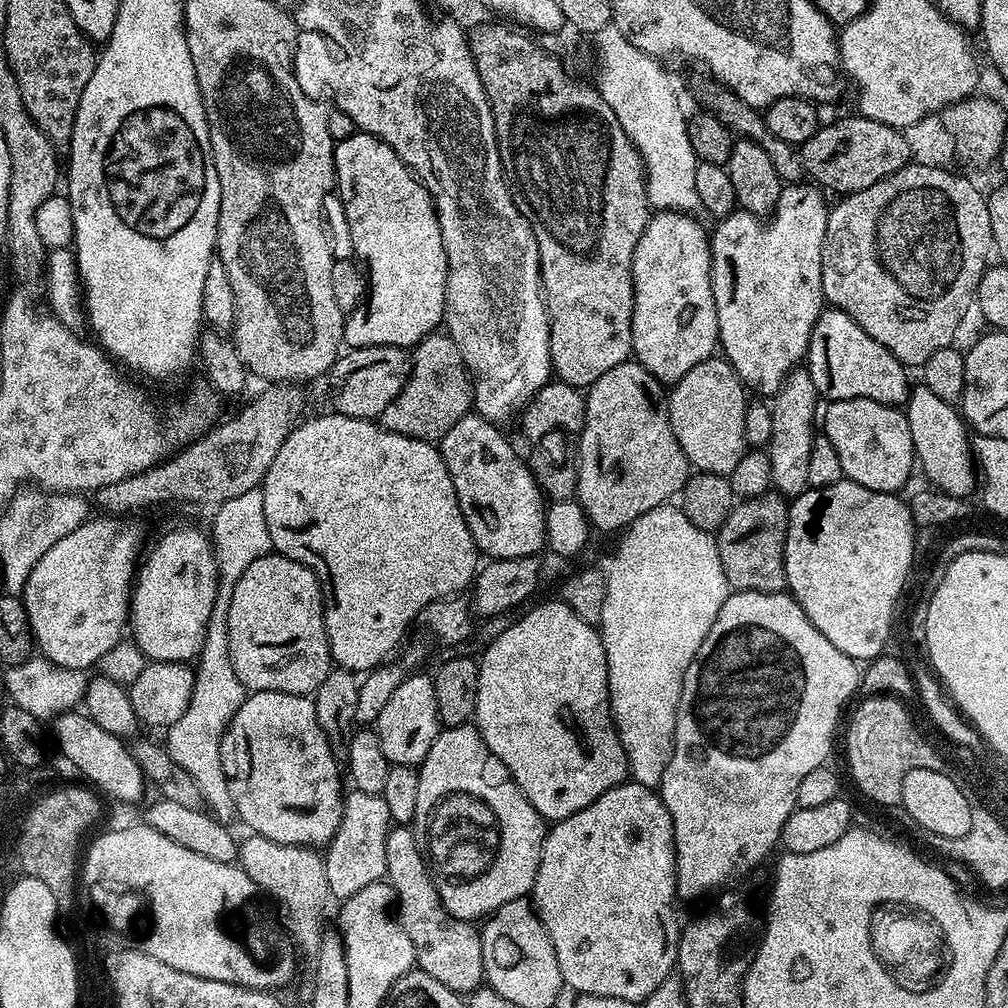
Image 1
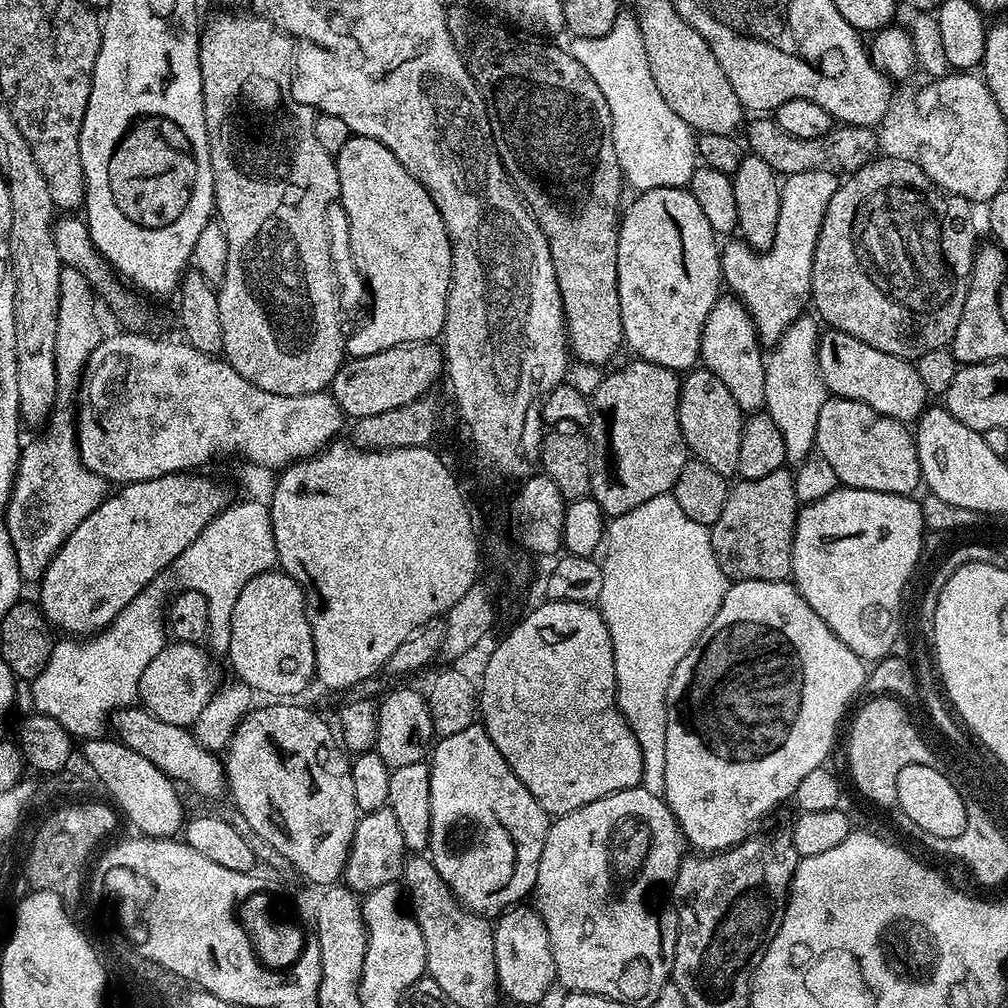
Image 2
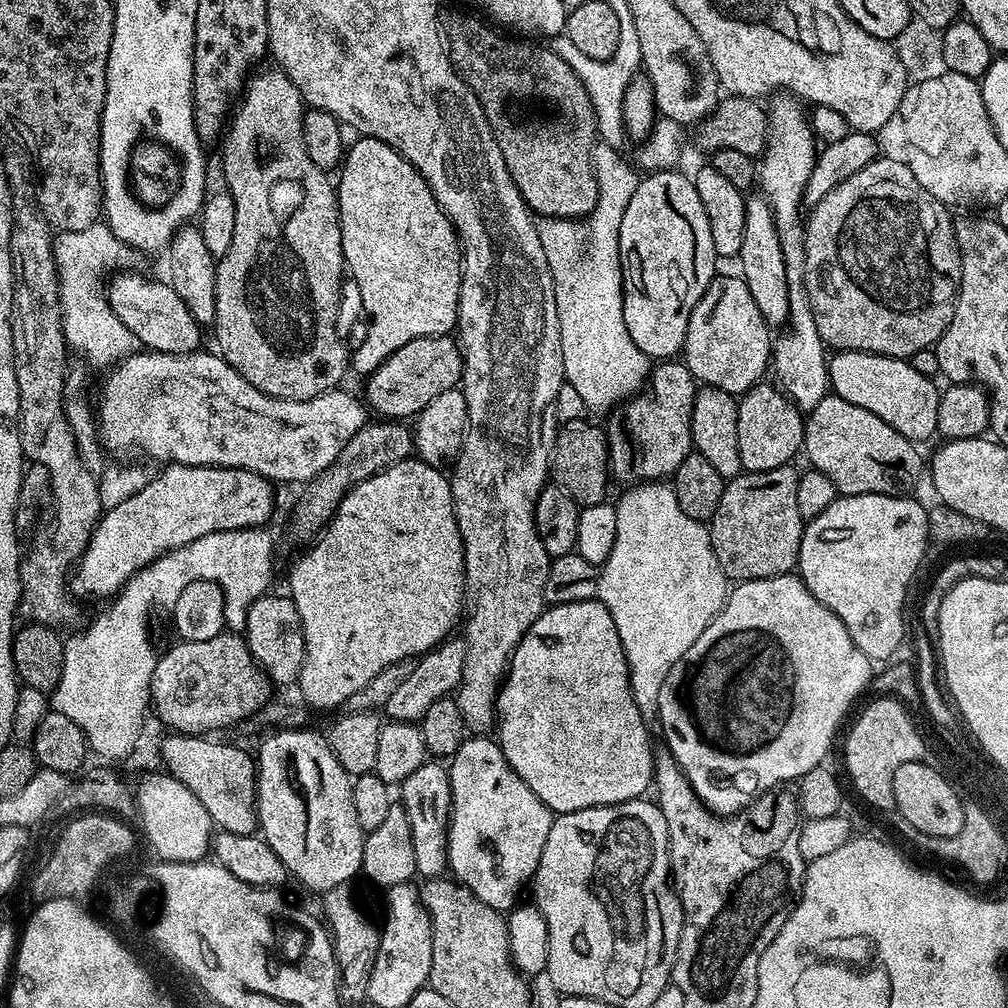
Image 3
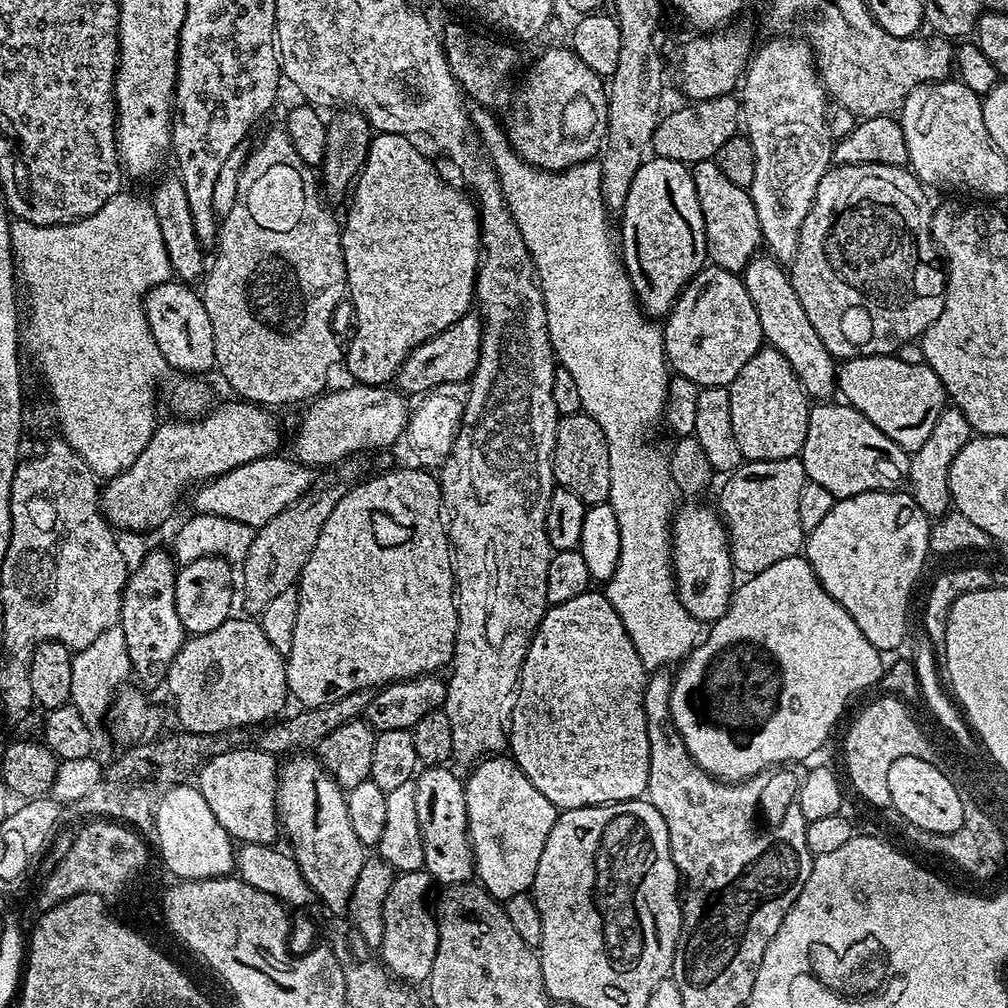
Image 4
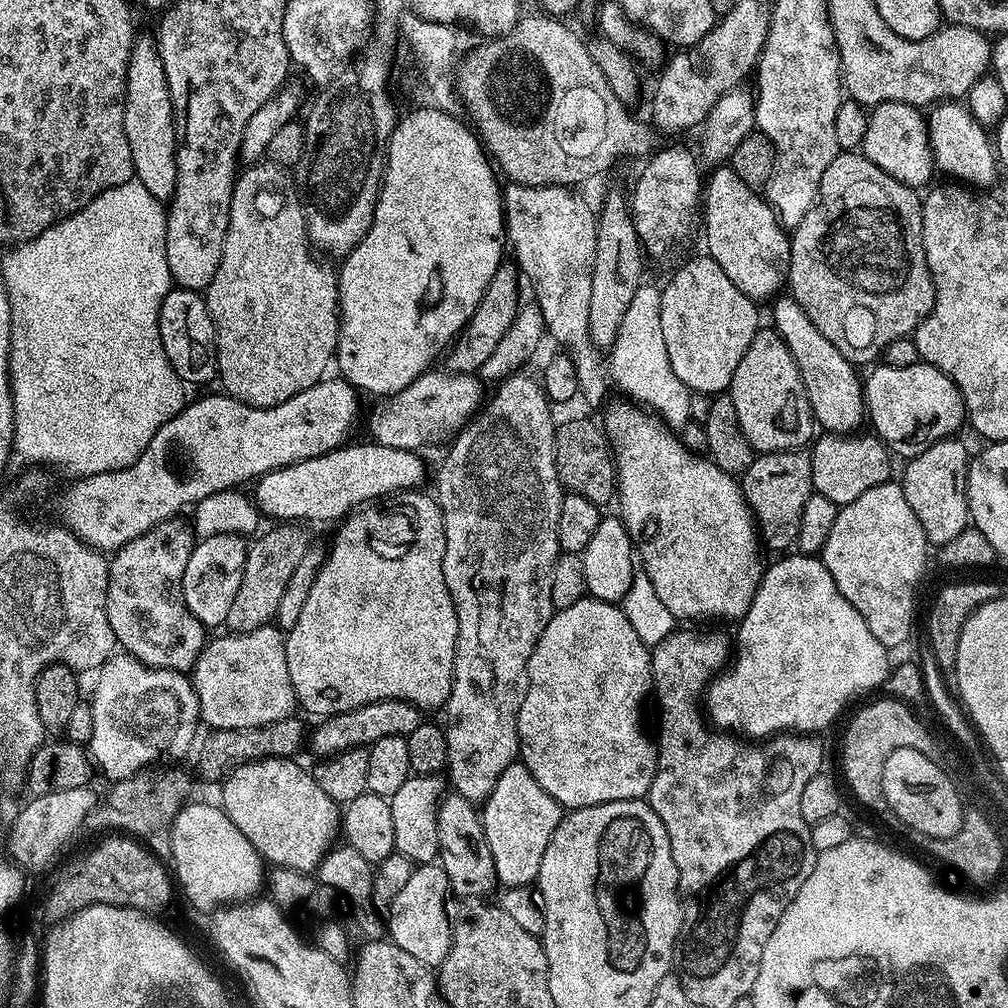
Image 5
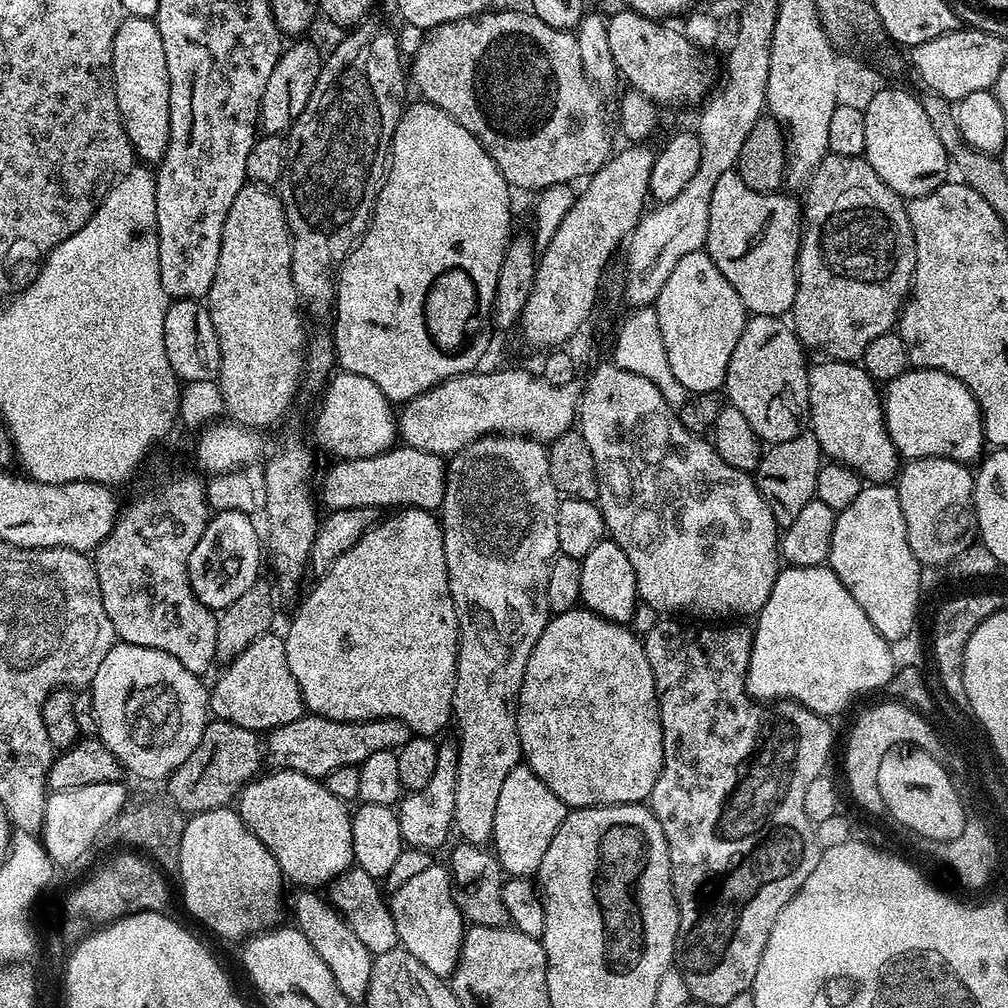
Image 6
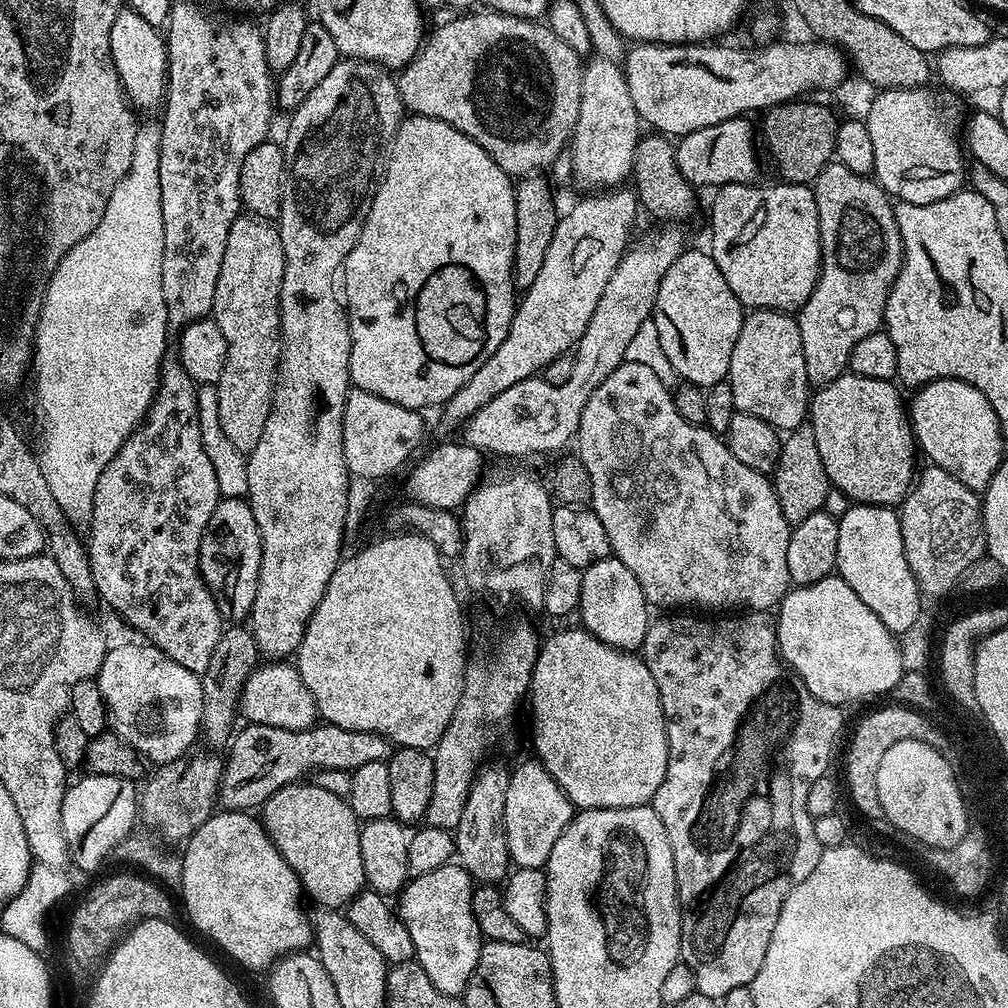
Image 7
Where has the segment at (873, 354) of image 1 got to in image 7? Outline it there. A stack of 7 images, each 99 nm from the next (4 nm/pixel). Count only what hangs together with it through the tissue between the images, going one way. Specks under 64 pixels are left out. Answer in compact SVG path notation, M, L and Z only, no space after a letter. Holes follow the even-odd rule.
M935 380L922 388L915 389L913 400L910 400L908 419L912 422L912 433L916 436L916 446L921 453L929 456L931 463L937 468L946 470L958 478L958 482L966 485L971 492L980 494L988 487L990 478L998 470L998 466L1006 459L1004 452L1004 436L1000 419L994 414L994 406L982 394L982 390L974 390L961 380Z

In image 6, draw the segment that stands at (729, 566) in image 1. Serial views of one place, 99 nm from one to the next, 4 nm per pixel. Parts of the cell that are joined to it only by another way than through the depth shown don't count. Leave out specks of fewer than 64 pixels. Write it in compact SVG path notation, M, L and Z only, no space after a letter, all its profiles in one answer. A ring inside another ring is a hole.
M801 431L800 435L790 438L790 442L778 442L771 445L761 455L754 473L754 479L762 498L766 498L766 506L770 506L770 514L774 514L774 522L777 529L783 530L798 518L798 513L806 507L806 502L816 499L816 483L818 482L818 470L822 463L822 453L818 442L812 437L811 431Z

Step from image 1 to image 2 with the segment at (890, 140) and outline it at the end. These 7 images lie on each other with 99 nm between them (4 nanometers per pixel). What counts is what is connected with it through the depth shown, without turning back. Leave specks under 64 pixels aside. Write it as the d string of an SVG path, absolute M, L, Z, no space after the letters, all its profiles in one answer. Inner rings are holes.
M758 116L753 120L755 121L752 124L750 122L747 125L750 140L748 144L750 148L752 146L751 151L782 176L810 169L826 169L835 172L846 170L845 173L850 174L869 163L878 150L875 131L866 127L839 125L833 127L822 138L796 139L778 127L775 119L771 117Z

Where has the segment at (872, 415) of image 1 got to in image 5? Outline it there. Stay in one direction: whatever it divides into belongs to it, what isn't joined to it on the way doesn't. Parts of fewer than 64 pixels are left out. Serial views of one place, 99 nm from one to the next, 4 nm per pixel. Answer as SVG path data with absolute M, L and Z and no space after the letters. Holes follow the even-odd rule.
M820 434L810 444L813 489L837 506L854 502L854 498L866 494L866 490L874 490L874 486L882 486L893 479L893 457L883 440L875 434L860 435Z

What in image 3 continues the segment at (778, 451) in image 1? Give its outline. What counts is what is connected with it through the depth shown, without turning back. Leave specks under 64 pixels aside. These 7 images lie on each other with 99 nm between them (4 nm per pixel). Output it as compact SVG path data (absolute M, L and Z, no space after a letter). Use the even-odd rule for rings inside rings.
M792 290L788 294L788 323L780 336L776 336L773 341L772 355L770 357L770 366L774 370L773 379L779 386L780 390L788 397L788 399L802 412L812 411L814 406L821 401L821 398L829 393L830 385L828 383L828 366L826 353L826 345L818 334L818 328L815 325L814 314L810 308L810 296L805 290Z

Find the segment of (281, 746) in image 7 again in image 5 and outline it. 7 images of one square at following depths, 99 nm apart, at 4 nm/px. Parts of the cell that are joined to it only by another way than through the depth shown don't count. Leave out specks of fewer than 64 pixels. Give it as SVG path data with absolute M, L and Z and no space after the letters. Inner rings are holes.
M379 700L366 706L358 706L354 710L340 712L319 721L316 729L310 732L310 748L316 758L333 756L342 750L362 748L378 742L378 738L407 738L422 723L421 709L406 700Z

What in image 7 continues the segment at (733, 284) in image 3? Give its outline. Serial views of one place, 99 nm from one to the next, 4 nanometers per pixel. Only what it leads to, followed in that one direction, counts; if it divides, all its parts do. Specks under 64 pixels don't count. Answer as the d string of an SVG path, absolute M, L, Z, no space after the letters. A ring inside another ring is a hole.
M685 250L670 266L670 270L666 270L658 286L658 298L652 307L650 319L658 326L662 350L666 350L666 358L670 358L670 366L674 366L677 377L685 384L697 384L706 390L711 384L717 384L727 377L730 354L734 354L734 342L738 342L738 330L742 330L745 315L744 305L734 290L726 286L726 278L722 278L722 270L718 270L711 254Z

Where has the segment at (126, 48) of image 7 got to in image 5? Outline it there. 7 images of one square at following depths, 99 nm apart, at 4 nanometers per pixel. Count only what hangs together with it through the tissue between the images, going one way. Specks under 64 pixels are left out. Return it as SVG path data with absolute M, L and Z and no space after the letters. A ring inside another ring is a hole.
M137 39L128 58L128 77L124 83L124 129L130 142L134 178L161 202L171 201L176 189L176 119L170 90L155 39Z

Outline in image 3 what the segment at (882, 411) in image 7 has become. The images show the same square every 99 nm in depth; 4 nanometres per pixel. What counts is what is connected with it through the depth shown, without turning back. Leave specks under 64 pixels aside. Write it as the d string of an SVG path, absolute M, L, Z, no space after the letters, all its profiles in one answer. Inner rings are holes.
M763 194L749 195L744 201L746 222L742 226L742 246L738 257L739 275L743 276L746 286L750 286L762 318L768 325L784 326L788 323L788 294L790 285L786 278L786 264L783 261L782 247L779 245L778 232L775 230L774 214L770 202Z

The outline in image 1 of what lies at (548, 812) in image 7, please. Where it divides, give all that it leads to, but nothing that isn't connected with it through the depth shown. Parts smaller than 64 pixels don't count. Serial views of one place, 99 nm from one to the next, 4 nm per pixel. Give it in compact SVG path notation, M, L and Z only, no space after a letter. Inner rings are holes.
M471 723L444 728L436 735L434 746L430 746L430 754L418 765L418 771L418 810L414 810L412 824L446 910L459 920L480 922L506 906L506 902L527 897L536 885L546 821L530 806L506 766L486 746L480 729Z

